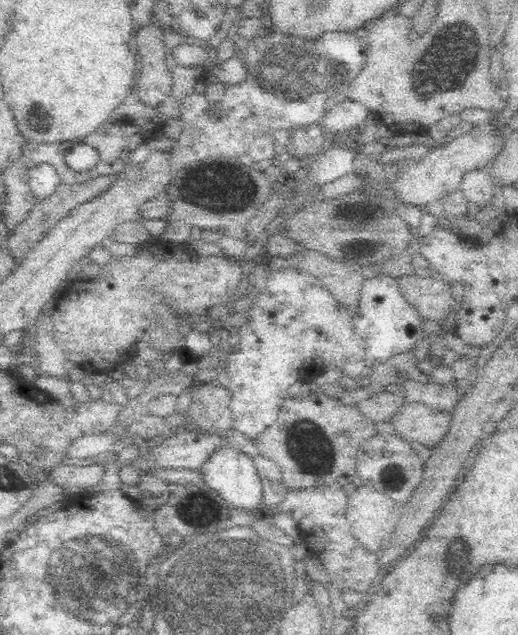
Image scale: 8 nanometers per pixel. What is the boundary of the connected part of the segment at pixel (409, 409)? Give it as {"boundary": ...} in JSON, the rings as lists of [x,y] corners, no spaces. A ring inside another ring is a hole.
{"boundary":[[[406,400],[387,419],[387,423],[399,439],[408,444],[418,442],[433,449],[447,431],[450,417],[451,415],[433,412],[424,403]]]}

